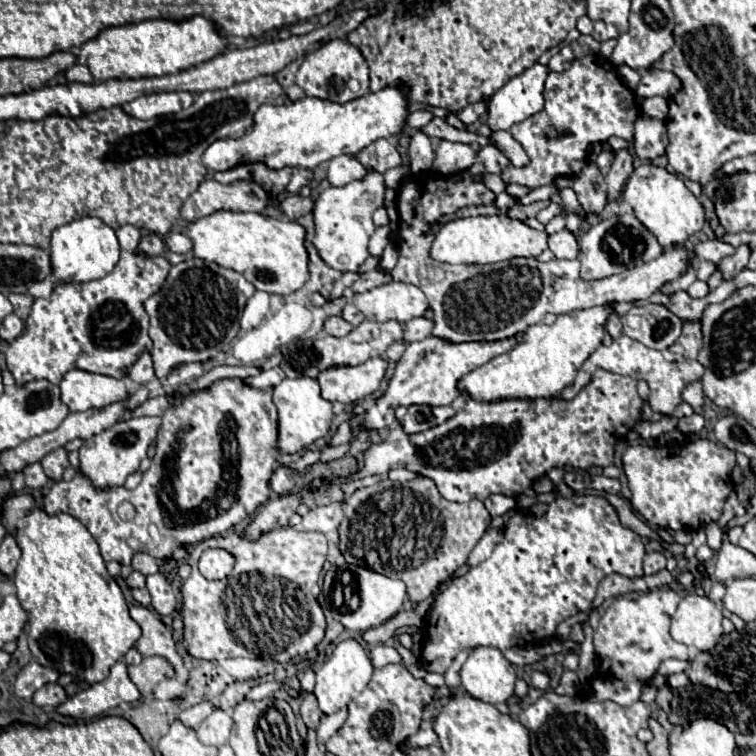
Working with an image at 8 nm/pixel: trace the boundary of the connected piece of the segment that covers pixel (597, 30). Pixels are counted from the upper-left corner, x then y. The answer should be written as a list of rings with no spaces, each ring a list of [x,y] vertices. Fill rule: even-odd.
[[[596,21],[596,23],[594,23],[592,37],[594,37],[596,41],[614,39],[614,37],[618,37],[618,29],[616,29],[614,25],[608,25],[608,23],[604,23],[604,21]]]

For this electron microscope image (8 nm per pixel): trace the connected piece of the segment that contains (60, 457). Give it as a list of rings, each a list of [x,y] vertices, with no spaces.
[[[56,449],[52,453],[48,453],[44,459],[42,459],[42,469],[44,473],[50,477],[50,479],[60,479],[62,473],[70,467],[68,463],[68,455],[64,449]]]

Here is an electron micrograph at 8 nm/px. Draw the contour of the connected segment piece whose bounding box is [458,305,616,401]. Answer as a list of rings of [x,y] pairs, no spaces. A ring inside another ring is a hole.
[[[598,305],[598,307],[578,309],[578,311],[572,311],[572,313],[566,313],[566,315],[558,315],[556,323],[552,323],[552,325],[546,325],[546,323],[530,325],[526,329],[522,343],[518,343],[518,347],[514,347],[510,353],[504,353],[504,355],[490,359],[488,363],[476,367],[472,373],[464,375],[458,383],[458,387],[460,387],[460,391],[466,393],[466,397],[472,397],[472,399],[478,399],[478,401],[496,401],[496,399],[510,399],[510,397],[522,397],[522,399],[554,397],[562,389],[570,387],[570,383],[574,383],[578,369],[602,345],[602,339],[604,339],[604,333],[606,333],[606,327],[604,327],[606,319],[614,313],[616,311],[614,311],[612,305]]]

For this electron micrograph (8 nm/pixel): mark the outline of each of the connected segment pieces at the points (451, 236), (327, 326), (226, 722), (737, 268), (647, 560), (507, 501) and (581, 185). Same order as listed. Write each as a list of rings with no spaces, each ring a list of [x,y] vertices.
[[[468,217],[468,219],[454,219],[440,227],[436,233],[436,241],[432,243],[430,255],[436,261],[444,263],[496,263],[506,261],[512,257],[538,257],[546,245],[546,233],[528,227],[526,223],[510,217]]]
[[[330,317],[326,323],[324,323],[324,333],[326,335],[334,335],[334,337],[344,337],[352,331],[352,325],[346,323],[342,317]]]
[[[214,711],[212,715],[208,715],[202,725],[198,727],[198,739],[206,745],[212,747],[222,747],[228,743],[230,737],[230,729],[232,729],[232,717],[226,711]]]
[[[740,245],[734,255],[724,257],[722,261],[718,261],[716,269],[722,271],[722,279],[734,279],[746,267],[748,257],[750,257],[750,247],[748,245]]]
[[[648,553],[644,557],[644,575],[654,575],[666,567],[666,557],[662,553]]]
[[[490,495],[490,515],[496,517],[496,515],[504,515],[506,511],[510,511],[514,507],[514,499],[512,497],[506,497],[506,495]]]
[[[590,161],[574,177],[572,189],[576,191],[578,201],[584,207],[584,211],[600,213],[604,209],[604,205],[606,205],[606,183],[604,183],[604,175],[598,171],[596,163]]]

